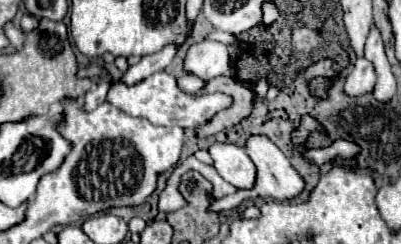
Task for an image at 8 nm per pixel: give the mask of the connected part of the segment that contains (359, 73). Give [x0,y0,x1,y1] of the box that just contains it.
[343,57,375,97]

